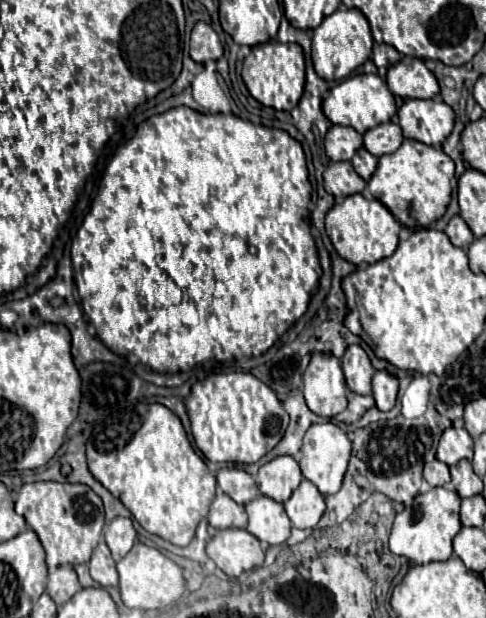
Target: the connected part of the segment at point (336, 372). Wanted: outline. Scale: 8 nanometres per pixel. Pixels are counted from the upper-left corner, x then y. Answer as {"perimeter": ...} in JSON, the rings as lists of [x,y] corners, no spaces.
{"perimeter":[[[315,352],[303,372],[303,396],[309,410],[333,418],[347,408],[347,392],[341,360],[329,352]]]}

